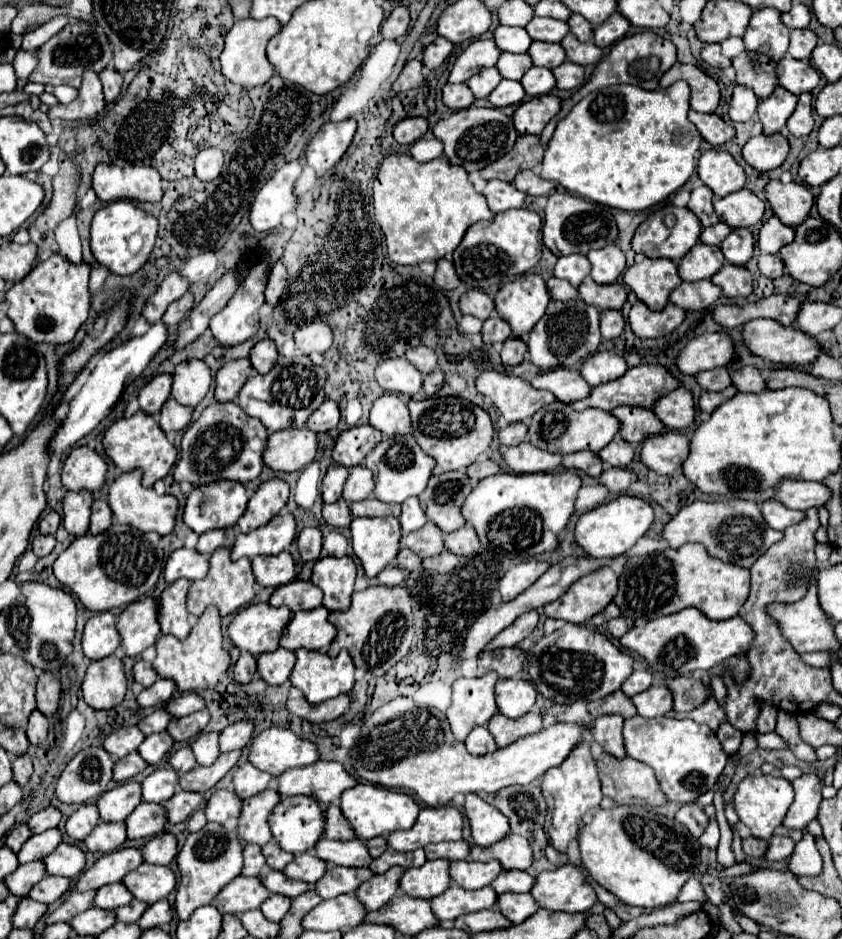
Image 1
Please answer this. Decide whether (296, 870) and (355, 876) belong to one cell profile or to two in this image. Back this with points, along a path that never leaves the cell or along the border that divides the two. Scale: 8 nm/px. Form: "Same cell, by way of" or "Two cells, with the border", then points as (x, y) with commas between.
Two cells, with the border (312, 886), (316, 884), (318, 880), (322, 879), (322, 876), (324, 876), (326, 870), (328, 870), (329, 865)

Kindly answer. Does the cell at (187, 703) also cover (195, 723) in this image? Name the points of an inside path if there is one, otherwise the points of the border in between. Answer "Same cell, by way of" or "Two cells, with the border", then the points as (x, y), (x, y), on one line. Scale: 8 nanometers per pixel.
Two cells, with the border (173, 718), (189, 716), (194, 712), (198, 712), (198, 710), (203, 710), (204, 708), (206, 708)

